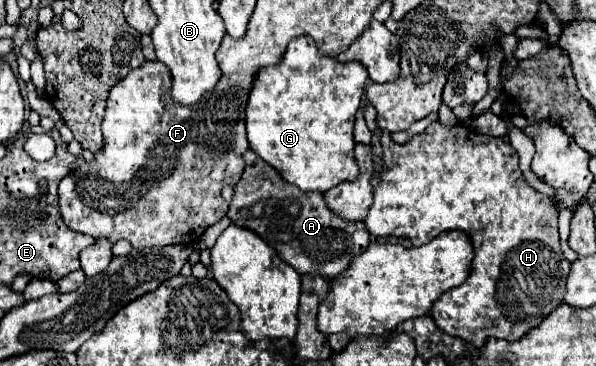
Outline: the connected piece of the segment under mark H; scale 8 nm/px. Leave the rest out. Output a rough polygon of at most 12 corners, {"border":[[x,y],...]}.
{"border":[[382,132],[374,236],[464,230],[468,280],[432,308],[482,346],[562,304],[558,208],[508,136]]}

